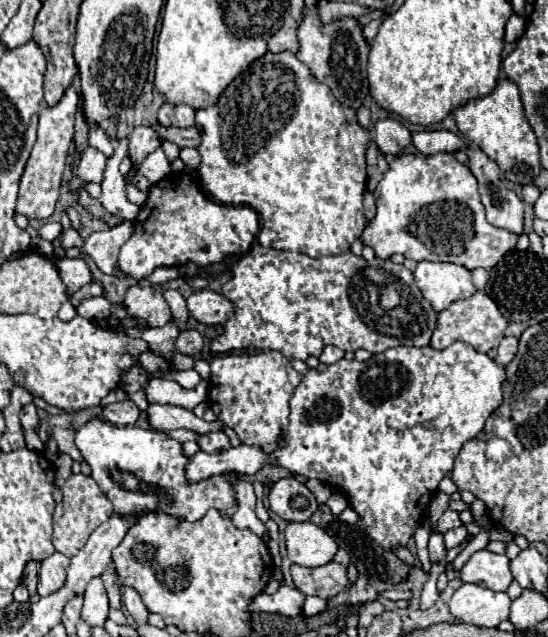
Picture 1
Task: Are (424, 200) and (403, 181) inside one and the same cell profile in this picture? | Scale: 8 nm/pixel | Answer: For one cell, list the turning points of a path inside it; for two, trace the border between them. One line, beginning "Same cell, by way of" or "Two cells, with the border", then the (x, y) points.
Same cell, by way of (412, 191)

